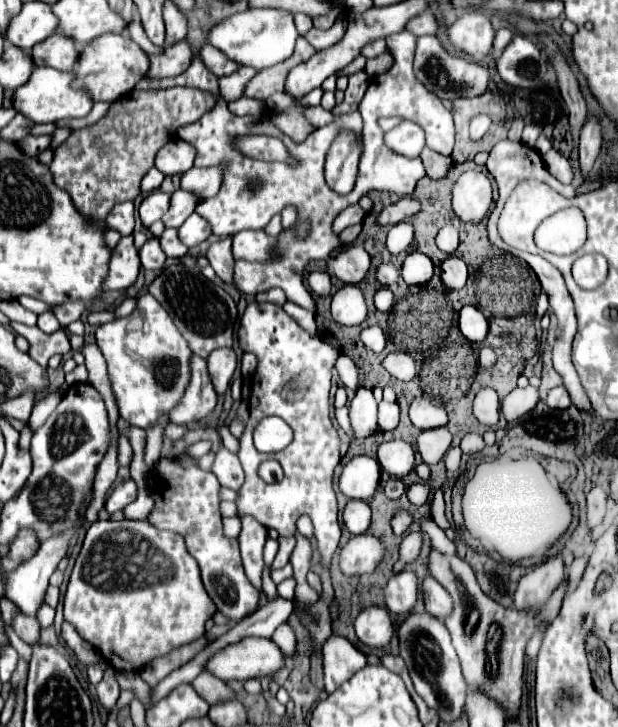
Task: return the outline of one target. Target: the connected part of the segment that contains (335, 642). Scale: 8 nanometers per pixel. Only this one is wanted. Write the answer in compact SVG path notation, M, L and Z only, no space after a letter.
M331 634L331 638L323 642L321 654L323 654L325 690L329 694L367 664L363 652L359 652L347 638L335 634Z

